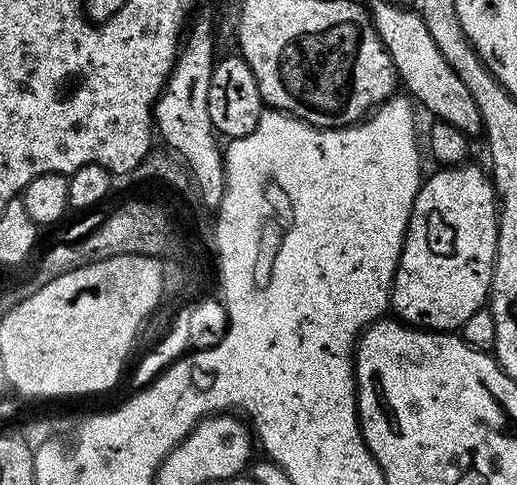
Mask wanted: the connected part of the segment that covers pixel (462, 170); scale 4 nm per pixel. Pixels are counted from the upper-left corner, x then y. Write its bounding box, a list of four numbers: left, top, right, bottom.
[390,165,499,332]

